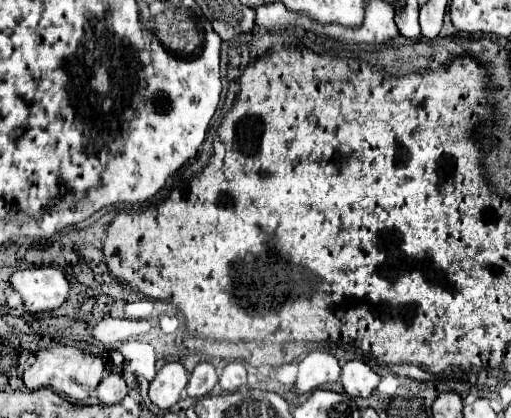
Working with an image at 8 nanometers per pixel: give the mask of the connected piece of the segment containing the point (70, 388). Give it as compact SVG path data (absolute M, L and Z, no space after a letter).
M55 345L55 347L49 347L49 349L41 349L41 351L37 353L35 363L33 363L33 365L25 371L25 375L23 375L23 383L25 383L25 387L27 387L29 391L41 389L41 387L49 387L49 389L53 389L55 393L69 397L71 401L83 401L83 399L87 399L87 397L95 391L95 387L101 383L103 371L105 371L105 363L103 363L101 357L87 355L87 353L83 353L81 349L77 349L77 347Z

